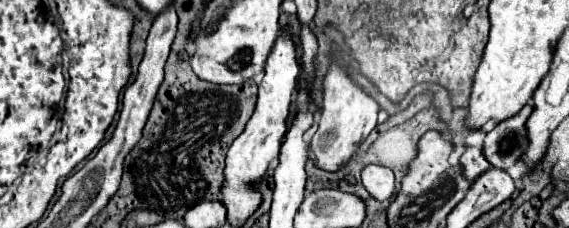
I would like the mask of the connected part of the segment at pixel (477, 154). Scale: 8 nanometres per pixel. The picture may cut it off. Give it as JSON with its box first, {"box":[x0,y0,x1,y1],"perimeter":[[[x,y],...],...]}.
{"box":[460,144,490,182],"perimeter":[[[470,144],[464,146],[464,154],[462,154],[460,162],[462,162],[462,166],[466,170],[466,178],[470,182],[474,182],[474,178],[478,174],[482,174],[482,170],[488,170],[490,168],[490,162],[484,156],[484,150],[482,148],[476,148],[476,146],[470,146]]]}

